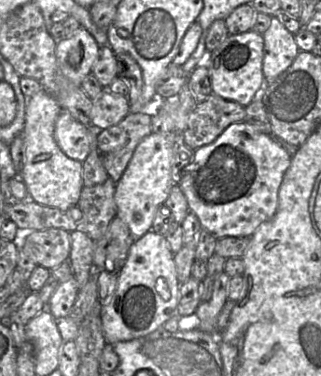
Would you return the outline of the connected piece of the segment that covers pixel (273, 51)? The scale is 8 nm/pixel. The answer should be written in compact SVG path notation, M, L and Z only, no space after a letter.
M272 16L269 28L263 33L263 75L265 83L284 72L300 52L295 37L277 16Z

